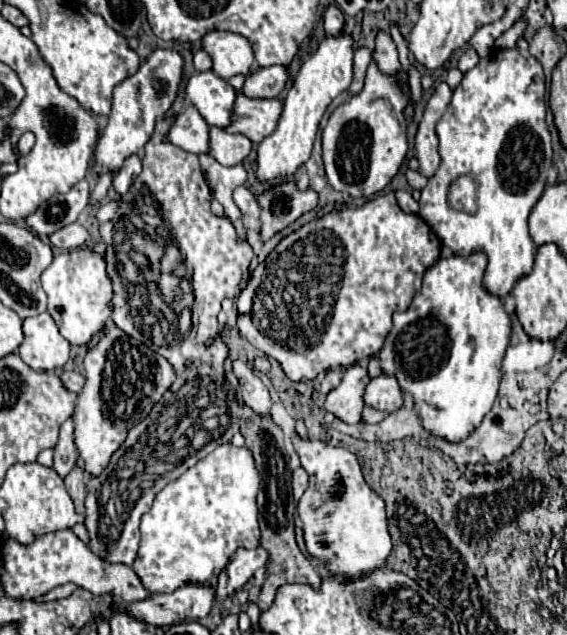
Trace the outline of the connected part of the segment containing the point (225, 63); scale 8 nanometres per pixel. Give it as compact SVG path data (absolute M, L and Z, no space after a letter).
M209 32L203 38L203 48L213 60L213 72L225 80L237 74L249 74L255 54L247 38L235 32Z

